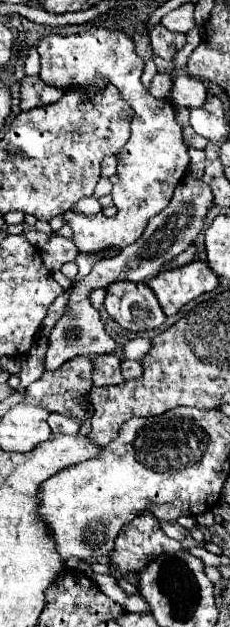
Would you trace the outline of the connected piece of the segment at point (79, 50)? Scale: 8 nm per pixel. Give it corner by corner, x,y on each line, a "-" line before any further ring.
90,27
88,31
82,33
72,33
72,35
60,35
60,33
50,33
38,41
38,53
40,53
40,79
48,83
50,87
68,91
68,89
88,89
90,93
96,93
98,89
106,87
112,83
118,91
126,95
126,101
132,103
134,109
134,121
132,121
132,137
130,141
122,147
120,153
116,153
118,165
118,183
112,189
112,203
118,207
116,217
106,217
102,212
94,215
76,215
72,211
64,213
64,221
70,223
74,235
72,241
76,243
78,251
82,253
96,253
112,247
126,247
134,243
148,219
156,213
160,213
164,207
168,207
172,193
176,185
182,181
182,177
188,171
190,159
188,159
188,147
184,145
182,139
182,127
176,123
176,107
168,99
154,99
142,83
142,71
144,71
144,59
136,53
136,41
124,31
124,29
110,29
110,27

